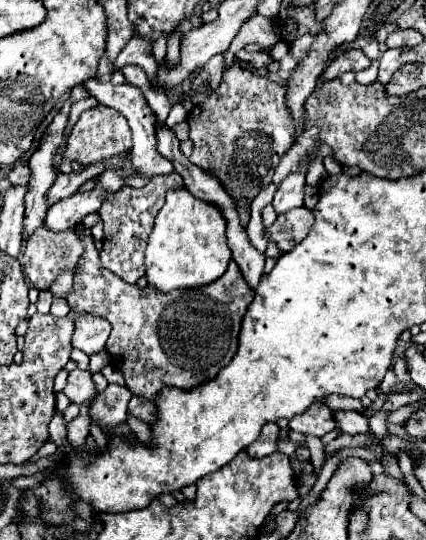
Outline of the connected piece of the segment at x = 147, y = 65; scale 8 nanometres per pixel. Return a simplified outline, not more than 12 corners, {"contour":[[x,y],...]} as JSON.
{"contour":[[135,34],[119,52],[113,68],[141,66],[153,84],[159,64],[151,40]]}

